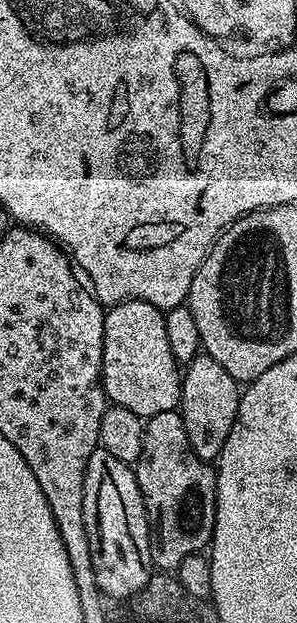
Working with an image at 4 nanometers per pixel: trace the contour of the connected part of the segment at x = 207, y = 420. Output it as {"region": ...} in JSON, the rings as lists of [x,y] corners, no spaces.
{"region":[[[199,354],[185,365],[181,373],[182,399],[180,411],[184,430],[188,434],[190,449],[194,451],[201,460],[207,462],[217,461],[224,450],[224,442],[228,442],[228,434],[234,425],[234,419],[238,413],[238,402],[240,399],[240,384],[216,362],[216,358],[205,354]]]}

